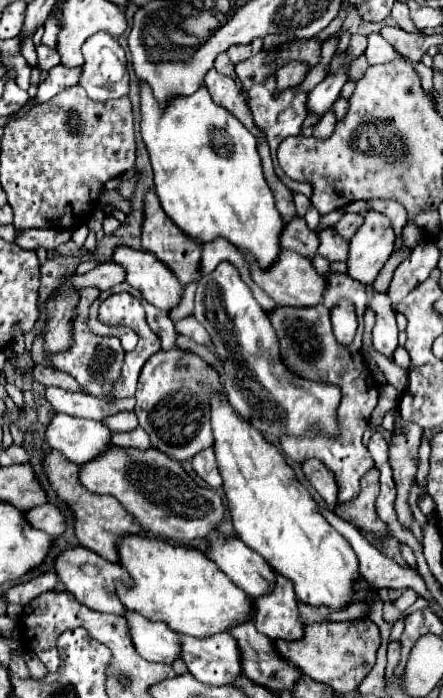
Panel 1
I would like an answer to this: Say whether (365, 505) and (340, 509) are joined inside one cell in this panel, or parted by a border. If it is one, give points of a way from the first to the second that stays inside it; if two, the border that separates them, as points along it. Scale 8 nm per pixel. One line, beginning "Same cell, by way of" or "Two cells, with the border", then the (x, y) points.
Same cell, by way of (353, 511)

